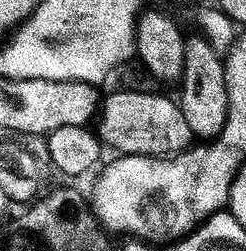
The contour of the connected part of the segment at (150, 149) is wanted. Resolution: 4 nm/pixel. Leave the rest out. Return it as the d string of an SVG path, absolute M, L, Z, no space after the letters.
M122 90L103 99L96 133L100 142L122 156L151 156L166 158L182 154L194 134L181 105L160 94Z

